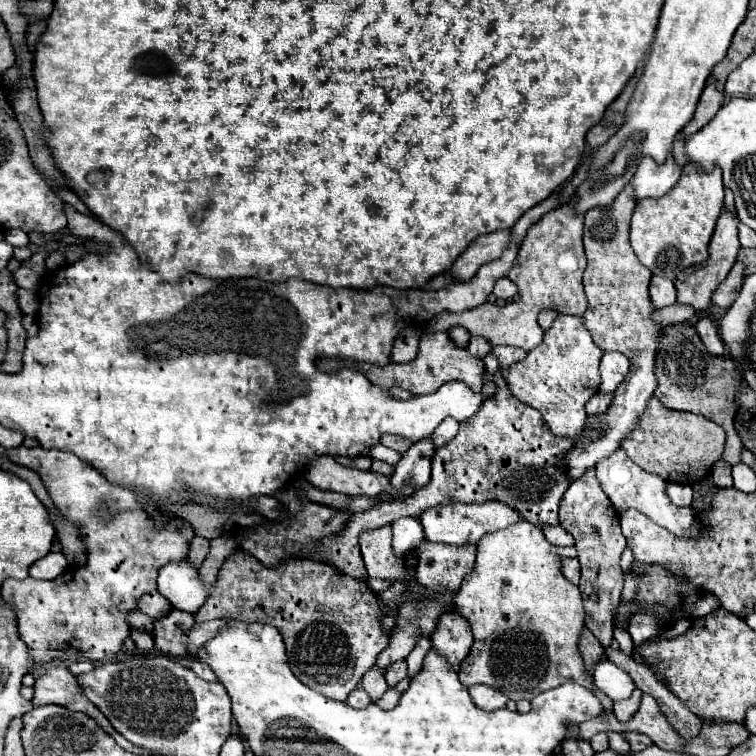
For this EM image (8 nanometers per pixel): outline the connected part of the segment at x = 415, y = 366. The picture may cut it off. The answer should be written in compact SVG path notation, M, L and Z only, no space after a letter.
M434 332L434 334L424 334L420 338L420 350L418 356L412 362L406 364L386 364L386 366L376 366L376 364L362 364L358 370L362 370L372 384L378 384L382 388L394 388L400 386L404 390L410 390L412 394L432 394L436 392L442 384L450 380L462 380L466 382L474 392L482 388L482 374L484 374L484 362L470 356L464 348L458 348L448 332Z

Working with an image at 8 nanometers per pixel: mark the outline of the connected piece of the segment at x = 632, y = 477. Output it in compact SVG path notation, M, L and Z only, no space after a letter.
M620 448L620 452L614 452L614 456L610 456L610 458L606 458L606 460L596 464L596 478L600 480L602 490L606 492L606 496L610 498L612 506L618 512L634 508L634 510L646 514L658 526L662 526L668 532L672 532L674 536L680 536L680 538L688 538L690 536L688 530L690 530L690 524L694 522L692 508L678 508L678 506L670 504L670 500L666 500L666 482L660 476L654 476L654 474L644 472L642 468L638 468L626 456L626 452L622 448Z

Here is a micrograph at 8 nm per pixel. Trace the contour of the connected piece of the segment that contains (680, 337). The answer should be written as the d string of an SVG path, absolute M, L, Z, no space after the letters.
M688 322L670 324L662 330L662 336L658 340L654 372L658 378L658 388L654 396L662 402L662 406L668 410L684 410L684 412L700 414L716 422L726 433L722 459L731 466L738 464L744 446L734 427L735 403L728 403L734 402L742 380L736 370L736 360L730 356L712 356L704 348L692 324Z

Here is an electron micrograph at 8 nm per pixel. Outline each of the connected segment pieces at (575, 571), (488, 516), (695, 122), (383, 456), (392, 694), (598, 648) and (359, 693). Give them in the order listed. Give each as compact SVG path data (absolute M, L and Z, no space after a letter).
M568 558L568 560L562 560L562 574L566 576L566 579L572 584L578 586L580 580L580 564L577 558Z
M498 500L490 504L442 504L438 508L430 508L420 516L420 522L424 526L424 536L430 542L444 542L444 544L454 544L454 546L466 546L466 544L476 544L484 534L502 530L514 522L520 522L522 516L510 508L508 504L502 504Z
M708 84L700 96L700 102L698 102L698 108L692 116L692 120L682 128L681 133L690 136L694 132L698 132L720 108L722 108L722 94L716 90L714 84Z
M384 444L372 446L368 456L374 458L374 460L384 460L384 462L388 462L388 464L392 464L392 466L398 464L398 460L400 460L400 452L394 452L392 448L388 448L388 446L384 446Z
M388 688L388 690L382 694L382 698L378 698L374 704L380 706L380 708L384 708L384 710L392 710L392 708L398 704L398 700L400 700L400 694L398 694L394 688Z
M588 628L582 630L578 646L580 646L580 654L582 654L584 664L586 664L586 674L588 674L588 678L590 678L588 668L592 668L594 664L598 664L598 660L604 658L604 648L602 648L602 644L596 640L596 636L594 636Z
M356 688L356 690L348 696L346 704L352 706L352 708L366 708L366 706L370 704L370 698L368 698L368 694L366 694L362 688Z

